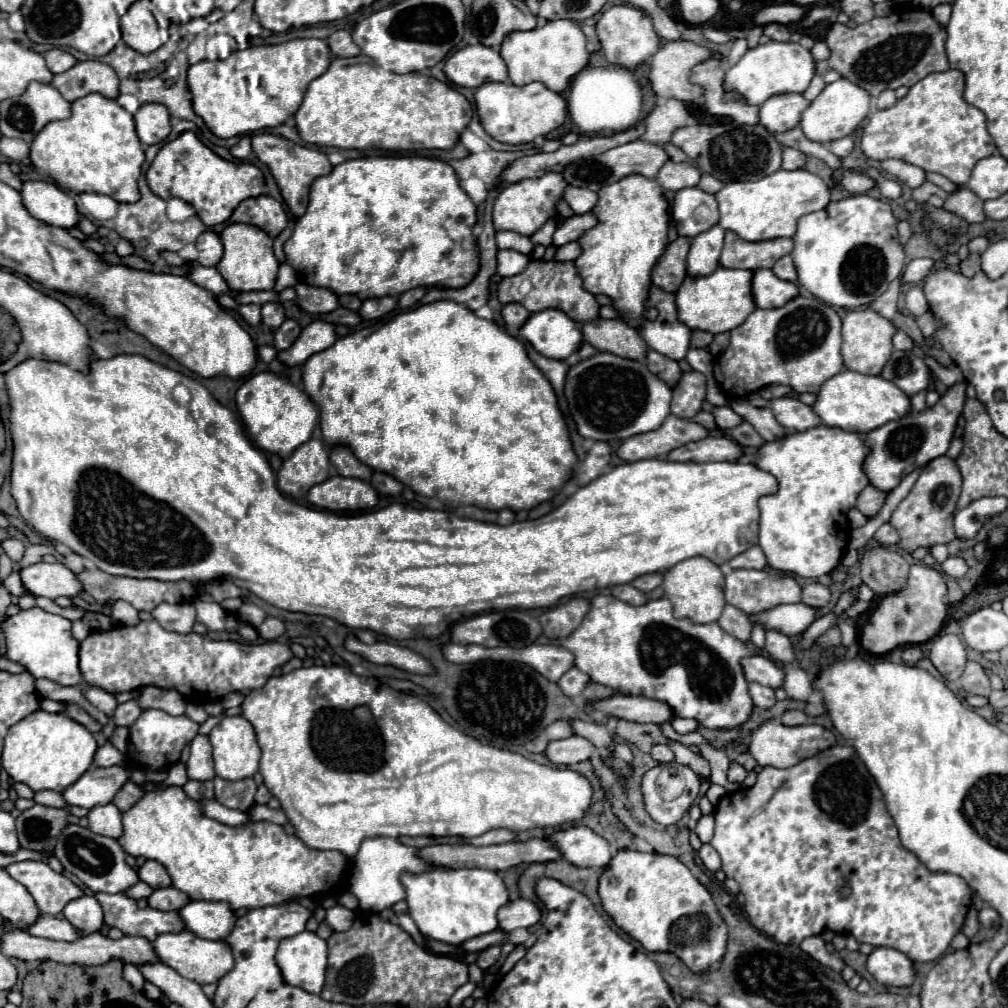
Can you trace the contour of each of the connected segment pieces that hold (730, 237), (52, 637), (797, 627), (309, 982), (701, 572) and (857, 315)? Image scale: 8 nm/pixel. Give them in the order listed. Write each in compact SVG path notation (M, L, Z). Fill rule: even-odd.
M726 232L724 250L720 256L720 266L724 268L742 268L742 270L758 270L772 268L774 262L794 248L792 238L774 238L764 242L746 242L738 238L734 232Z
M34 606L6 618L2 632L6 636L8 658L24 664L34 678L48 678L62 686L78 686L82 682L82 672L78 670L80 642L72 636L72 622L68 618Z
M780 604L770 612L760 612L758 616L750 616L752 622L762 624L764 628L778 628L778 632L786 636L802 634L814 622L816 610L806 604Z
M300 932L292 938L280 942L276 962L284 974L284 982L290 986L298 986L310 994L320 994L326 980L326 940L318 938L314 932Z
M694 556L688 560L678 562L670 570L664 572L664 596L672 602L674 606L674 616L678 618L688 618L696 624L706 624L706 622L716 622L718 616L722 614L722 608L726 604L724 600L724 574L720 572L718 564L704 556Z
M872 310L848 312L846 318L842 320L842 340L844 340L842 342L842 358L844 358L844 366L848 370L860 372L860 374L878 376L882 372L886 360L890 358L894 332L896 332L894 324L890 324L886 318L882 318L880 314L876 314Z

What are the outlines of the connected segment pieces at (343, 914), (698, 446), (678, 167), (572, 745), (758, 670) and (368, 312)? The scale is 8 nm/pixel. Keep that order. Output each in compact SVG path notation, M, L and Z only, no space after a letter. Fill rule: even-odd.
M342 906L330 908L326 912L326 922L328 922L328 926L334 932L346 932L352 926L352 920L354 920L354 912L352 910L346 910Z
M708 436L704 440L696 440L690 442L686 446L680 446L676 450L672 450L666 460L670 462L736 462L742 458L742 448L730 440L726 440L724 436Z
M668 160L660 168L656 180L664 190L678 192L678 190L688 188L688 186L698 186L700 176L702 176L702 172L696 166L692 166L690 162L672 162L672 160Z
M570 736L564 740L554 740L546 748L546 756L550 762L566 764L566 766L588 760L592 756L592 752L594 752L594 746L590 744L590 740L586 740L582 736Z
M750 656L750 658L742 660L742 668L746 672L748 682L758 682L758 684L770 686L770 688L784 686L786 674L784 674L782 666L766 656Z
M384 296L384 298L370 298L364 300L362 308L360 308L360 316L364 320L374 320L374 318L382 318L386 314L390 314L398 304L398 298L394 296Z

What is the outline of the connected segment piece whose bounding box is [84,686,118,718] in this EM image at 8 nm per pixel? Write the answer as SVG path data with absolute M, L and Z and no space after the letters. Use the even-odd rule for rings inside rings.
M90 686L90 688L84 688L84 696L88 698L90 704L94 704L100 712L104 712L108 718L114 716L114 710L118 708L118 700L114 694L102 690L102 688L96 688L96 686Z

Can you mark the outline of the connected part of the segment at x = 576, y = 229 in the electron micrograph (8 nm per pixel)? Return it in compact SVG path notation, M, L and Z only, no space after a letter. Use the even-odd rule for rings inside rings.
M582 214L582 216L570 216L568 220L564 220L562 226L558 226L558 230L552 236L552 246L564 246L568 242L574 242L582 236L582 232L586 232L588 228L592 228L596 224L596 216L594 214Z

